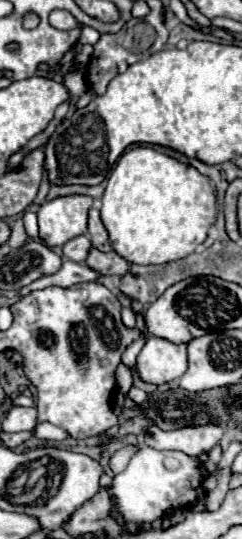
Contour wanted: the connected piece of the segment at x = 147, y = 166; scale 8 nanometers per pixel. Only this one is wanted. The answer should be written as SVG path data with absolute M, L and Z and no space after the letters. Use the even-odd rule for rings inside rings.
M131 146L119 156L107 180L101 202L101 220L109 232L109 242L113 250L131 264L167 264L189 256L195 252L197 244L207 238L207 230L215 222L217 214L215 192L209 178L199 174L193 166L157 152L151 146Z

